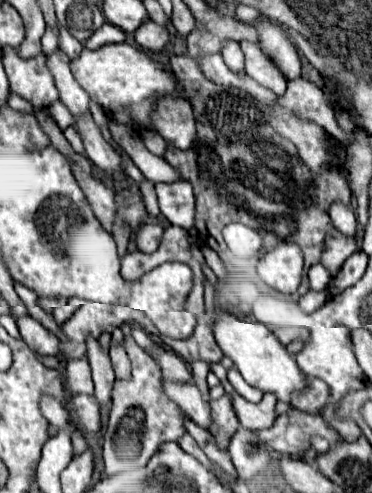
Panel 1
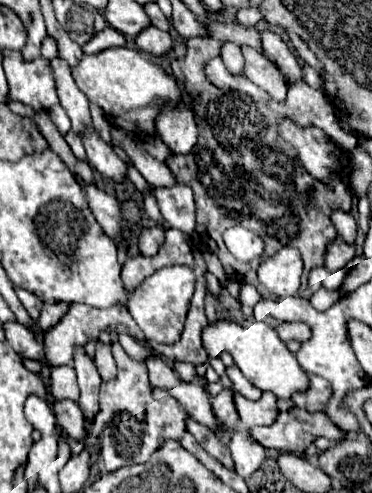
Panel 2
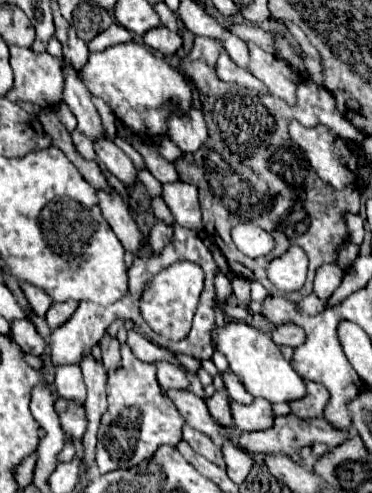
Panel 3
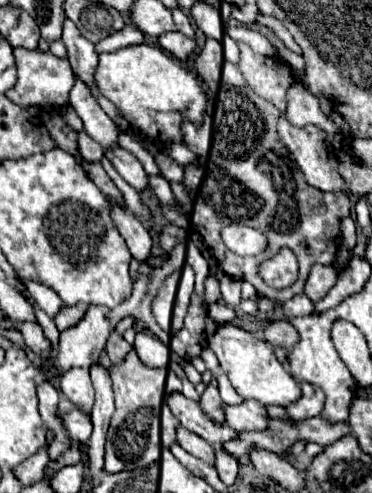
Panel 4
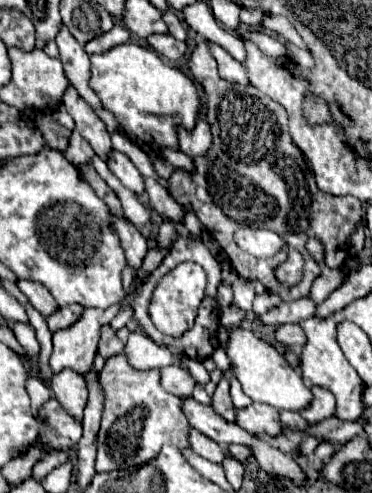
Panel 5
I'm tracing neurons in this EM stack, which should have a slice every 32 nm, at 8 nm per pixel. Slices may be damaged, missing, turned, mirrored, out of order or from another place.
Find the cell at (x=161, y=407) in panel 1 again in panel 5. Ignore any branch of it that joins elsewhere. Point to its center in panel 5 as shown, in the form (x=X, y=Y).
(x=139, y=417)

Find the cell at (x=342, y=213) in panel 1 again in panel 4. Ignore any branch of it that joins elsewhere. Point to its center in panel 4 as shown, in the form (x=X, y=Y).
(x=349, y=236)

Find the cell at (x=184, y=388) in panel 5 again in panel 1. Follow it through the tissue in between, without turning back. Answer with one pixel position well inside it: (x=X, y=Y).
(x=172, y=367)

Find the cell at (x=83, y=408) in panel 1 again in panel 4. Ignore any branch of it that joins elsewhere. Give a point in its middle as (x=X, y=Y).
(x=79, y=428)

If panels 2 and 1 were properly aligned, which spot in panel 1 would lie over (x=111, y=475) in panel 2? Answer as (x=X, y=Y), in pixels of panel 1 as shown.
(x=111, y=479)

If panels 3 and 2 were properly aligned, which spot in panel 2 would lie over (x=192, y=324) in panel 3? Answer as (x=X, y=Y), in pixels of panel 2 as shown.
(x=185, y=328)

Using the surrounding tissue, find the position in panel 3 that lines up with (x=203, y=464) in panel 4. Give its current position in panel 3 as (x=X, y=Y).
(x=212, y=465)

